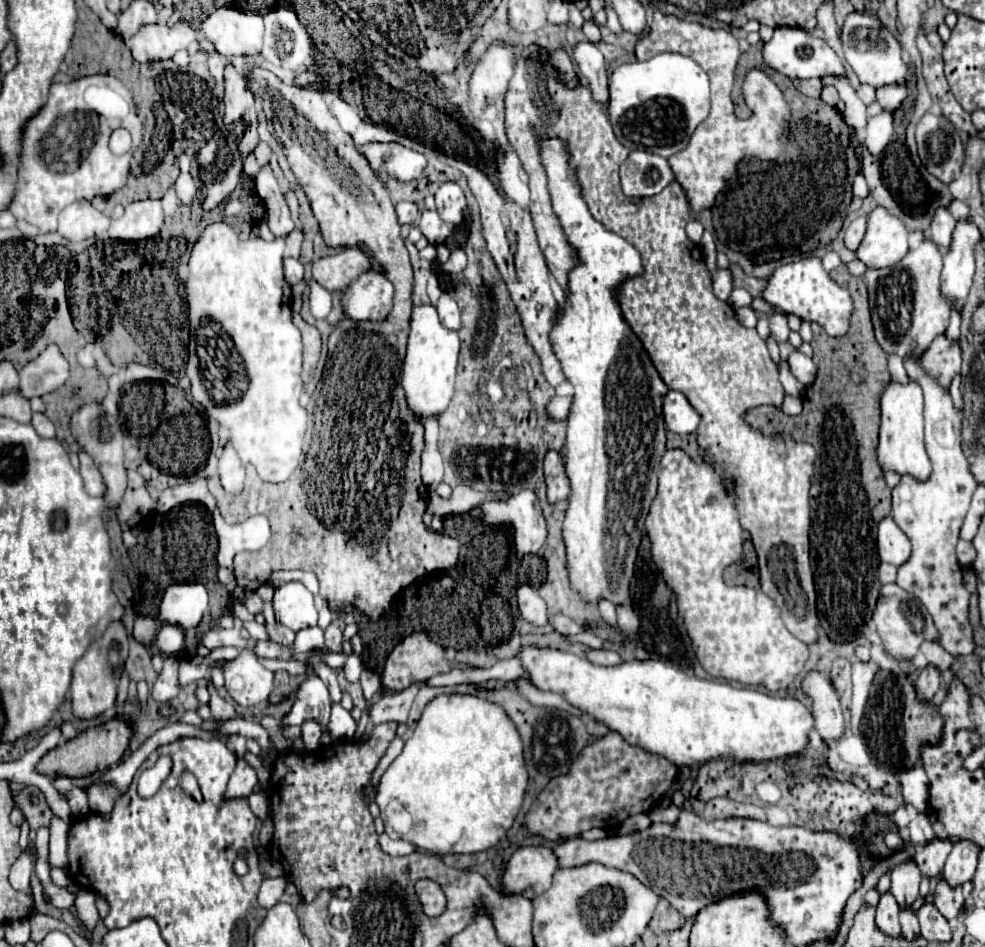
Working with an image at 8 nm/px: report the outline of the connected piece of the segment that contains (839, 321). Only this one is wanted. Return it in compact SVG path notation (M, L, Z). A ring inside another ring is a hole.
M807 257L791 265L783 265L775 269L773 277L767 281L767 287L763 291L763 299L785 313L795 313L803 321L815 321L819 323L829 335L841 337L849 329L849 315L853 311L853 303L849 299L849 293L841 289L829 273L823 269L821 259Z

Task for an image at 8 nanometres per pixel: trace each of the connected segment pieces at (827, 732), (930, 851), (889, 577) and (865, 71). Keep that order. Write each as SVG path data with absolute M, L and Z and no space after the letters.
M811 671L803 679L803 691L813 699L811 711L815 717L815 729L821 739L825 743L841 739L845 733L845 719L841 713L839 697L829 679L817 671Z
M935 839L933 843L925 845L923 849L917 847L917 859L913 859L921 871L923 877L927 879L933 879L933 877L939 877L941 875L941 867L945 865L945 859L951 851L953 843L951 841L941 841L941 839Z
M881 563L879 565L879 581L885 583L895 583L895 575L897 575L897 567L889 565L889 563Z
M849 13L843 23L843 51L847 63L853 67L855 75L861 83L883 87L889 83L901 83L905 81L905 63L901 59L901 45L899 41L887 31L887 27L881 25L881 21L875 21L871 17L865 17L863 13Z

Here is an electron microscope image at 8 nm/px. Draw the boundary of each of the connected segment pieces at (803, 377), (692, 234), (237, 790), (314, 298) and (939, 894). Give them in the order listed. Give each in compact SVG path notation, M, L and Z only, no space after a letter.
M795 349L795 351L789 355L787 363L789 363L791 373L793 373L803 385L811 385L811 383L813 383L815 375L817 375L817 367L815 367L815 363L813 363L807 355L803 355L801 351Z
M697 220L689 221L685 228L689 239L695 244L697 244L700 241L704 229L704 226Z
M239 759L235 771L229 779L225 799L247 799L253 793L255 785L257 785L255 771L243 759Z
M309 281L309 305L311 305L311 315L315 319L327 319L329 311L331 311L331 293L327 289L323 289L317 281Z
M941 879L939 885L937 885L935 901L933 901L933 903L935 903L937 911L939 911L947 921L959 917L959 913L963 911L962 888L957 887L957 889L953 889L953 887L949 887L949 885Z

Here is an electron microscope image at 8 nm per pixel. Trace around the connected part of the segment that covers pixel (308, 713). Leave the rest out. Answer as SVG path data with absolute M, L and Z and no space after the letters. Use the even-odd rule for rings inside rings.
M309 675L297 689L295 705L291 713L283 719L283 725L303 725L305 721L313 719L323 727L323 733L329 733L329 715L331 699L327 685L317 675Z

